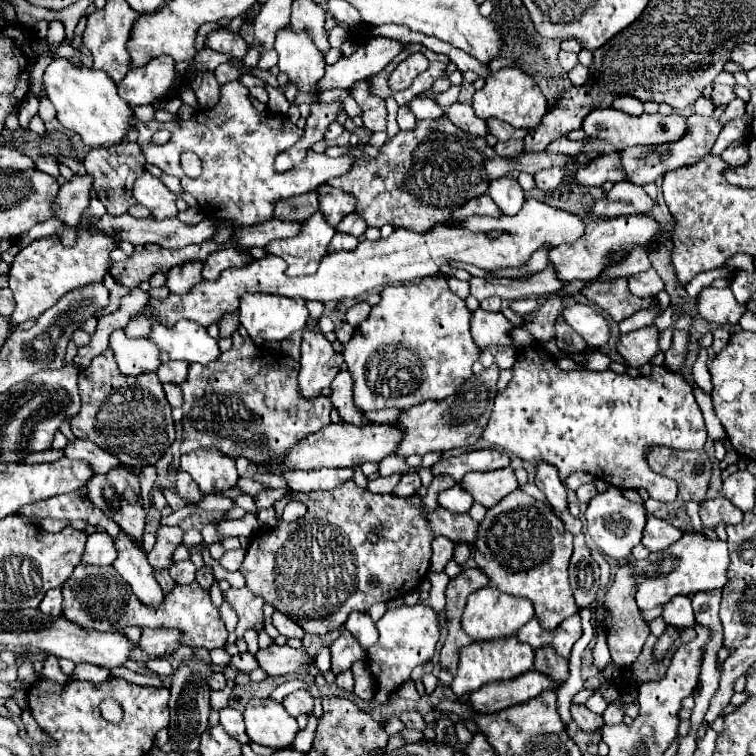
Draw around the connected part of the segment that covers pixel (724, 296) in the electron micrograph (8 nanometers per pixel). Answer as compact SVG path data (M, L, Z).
M705 287L699 297L697 297L697 309L703 319L715 325L735 325L747 311L745 305L737 303L733 297L731 289L715 289L715 287Z

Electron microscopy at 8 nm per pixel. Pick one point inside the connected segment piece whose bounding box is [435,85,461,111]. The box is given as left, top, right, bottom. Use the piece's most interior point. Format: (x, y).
(447, 98)

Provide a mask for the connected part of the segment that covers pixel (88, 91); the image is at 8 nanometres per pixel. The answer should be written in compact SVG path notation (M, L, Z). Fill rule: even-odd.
M55 57L53 63L45 69L43 81L47 85L49 101L57 109L59 123L65 129L77 133L85 145L117 145L129 135L131 119L135 117L135 113L129 105L125 105L125 101L121 101L115 81L105 73L79 67L67 59Z

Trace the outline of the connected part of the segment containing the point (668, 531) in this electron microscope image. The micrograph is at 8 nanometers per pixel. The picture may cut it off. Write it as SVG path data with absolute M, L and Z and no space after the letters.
M647 513L647 525L645 525L641 543L649 551L661 551L661 549L673 545L679 539L681 539L681 531L677 527L673 527L671 523L667 523L663 519L657 519L657 517Z

